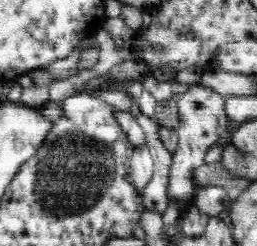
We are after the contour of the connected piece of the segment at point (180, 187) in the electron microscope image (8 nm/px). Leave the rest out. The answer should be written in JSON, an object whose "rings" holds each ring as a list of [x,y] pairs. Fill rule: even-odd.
{"rings":[[[196,84],[185,89],[177,101],[179,141],[177,149],[173,152],[173,162],[170,166],[168,202],[180,205],[182,214],[194,204],[195,190],[198,186],[192,182],[193,170],[204,164],[208,148],[216,144],[218,138],[227,130],[229,120],[228,115],[224,112],[225,99],[214,89]]]}

